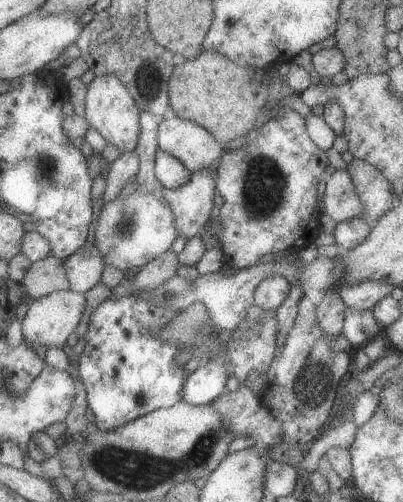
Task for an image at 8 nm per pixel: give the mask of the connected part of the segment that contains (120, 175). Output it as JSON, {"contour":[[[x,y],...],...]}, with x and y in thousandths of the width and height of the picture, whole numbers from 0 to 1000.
{"contour":[[[340,299],[305,305],[278,327],[263,361],[263,380],[256,386],[256,410],[298,390],[320,359],[345,347],[347,333],[350,319]]]}

